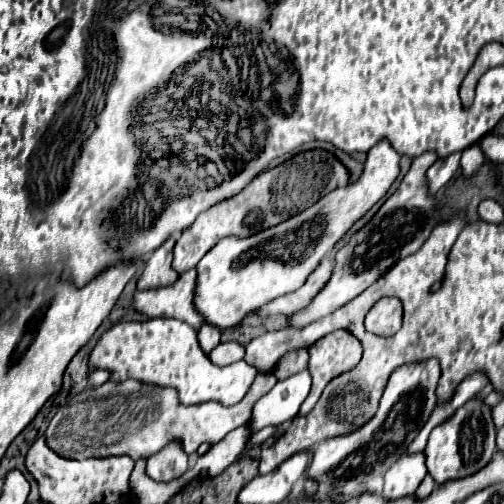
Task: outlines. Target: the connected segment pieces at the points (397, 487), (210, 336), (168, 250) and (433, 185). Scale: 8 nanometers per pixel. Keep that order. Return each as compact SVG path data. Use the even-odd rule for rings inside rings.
M423 452L403 454L401 458L397 458L397 462L385 474L383 496L387 500L391 500L391 498L415 494L417 486L425 478L425 474L427 474L427 466L425 466Z
M204 324L199 329L197 337L201 349L208 355L220 343L221 332L217 327Z
M171 236L165 240L163 246L159 246L145 262L145 270L137 280L137 290L149 290L149 288L163 288L173 284L179 274L173 270L171 260L173 260L173 244L177 236Z
M451 154L449 158L437 160L429 170L427 170L427 182L429 182L429 194L435 196L457 172L459 168L459 158L461 154Z

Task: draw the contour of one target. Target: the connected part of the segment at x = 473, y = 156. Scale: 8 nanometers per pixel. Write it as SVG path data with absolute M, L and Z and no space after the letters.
M479 144L469 146L469 148L463 152L463 158L461 158L463 174L467 174L467 176L469 176L471 172L475 172L483 160L485 160L485 156L483 156L483 152L481 152Z

